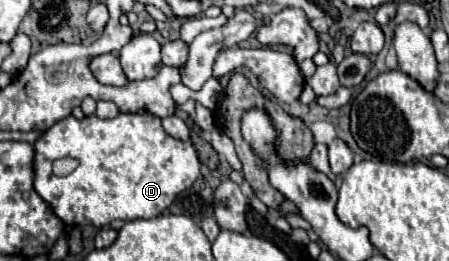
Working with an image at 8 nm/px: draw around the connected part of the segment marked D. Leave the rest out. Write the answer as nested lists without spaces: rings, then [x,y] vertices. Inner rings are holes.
[[[120,113],[114,119],[98,119],[96,115],[76,119],[66,117],[52,125],[36,143],[36,157],[34,157],[34,189],[36,193],[52,205],[54,213],[66,223],[66,225],[94,225],[94,227],[106,227],[114,219],[132,221],[132,219],[150,219],[166,211],[178,193],[188,189],[200,175],[200,161],[194,153],[194,147],[190,141],[180,141],[170,137],[164,129],[158,117],[150,113],[132,115],[132,113]],[[62,157],[74,157],[80,159],[80,165],[76,171],[72,171],[66,177],[56,177],[52,173],[52,163]]]

